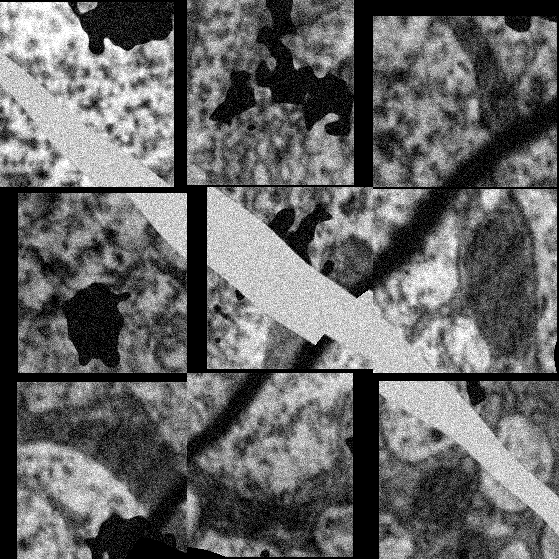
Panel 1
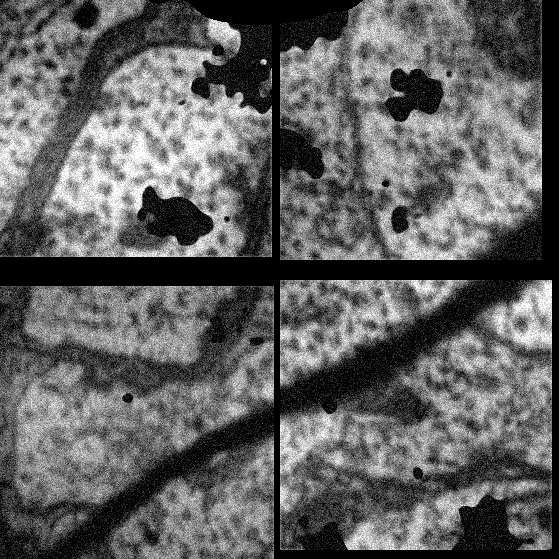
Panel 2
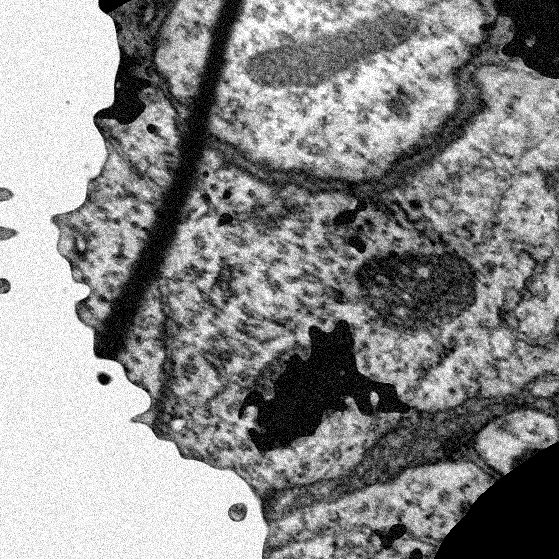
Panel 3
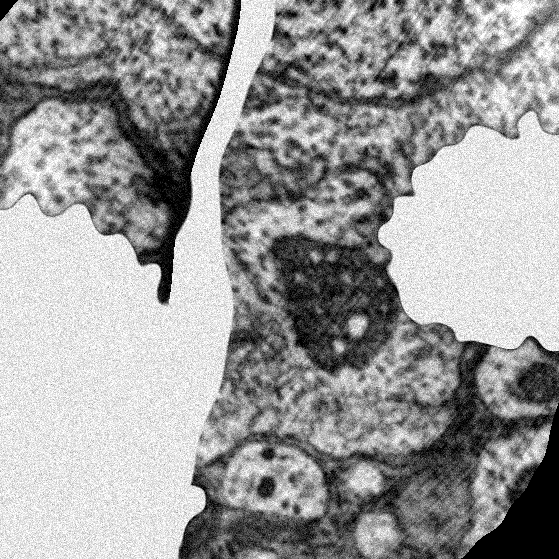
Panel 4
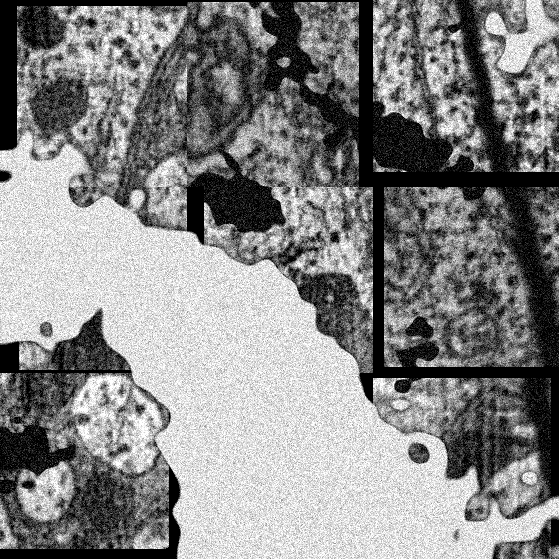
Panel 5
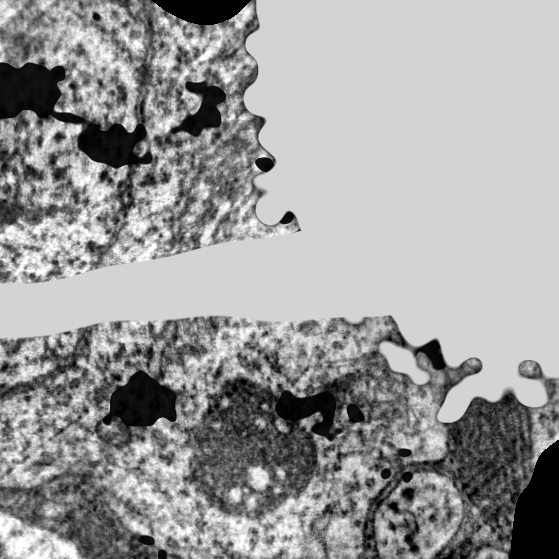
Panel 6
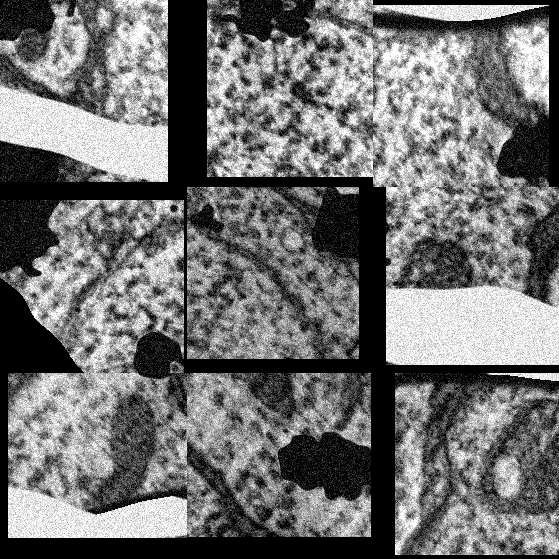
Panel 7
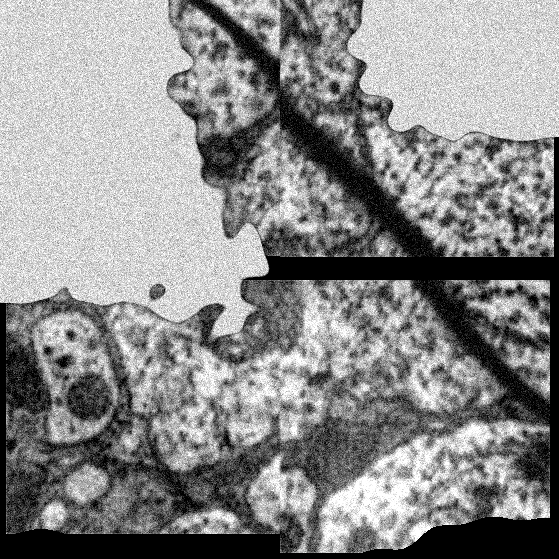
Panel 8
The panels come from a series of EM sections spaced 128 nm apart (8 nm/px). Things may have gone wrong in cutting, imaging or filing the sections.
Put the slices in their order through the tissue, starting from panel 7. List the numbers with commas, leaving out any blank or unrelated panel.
7, 3, 2, 8, 4, 6, 5, 1

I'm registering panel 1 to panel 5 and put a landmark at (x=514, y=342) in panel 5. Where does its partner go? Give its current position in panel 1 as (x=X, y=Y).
(x=138, y=358)

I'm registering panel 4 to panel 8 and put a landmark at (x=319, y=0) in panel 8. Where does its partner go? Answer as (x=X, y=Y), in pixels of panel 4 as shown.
(x=122, y=31)

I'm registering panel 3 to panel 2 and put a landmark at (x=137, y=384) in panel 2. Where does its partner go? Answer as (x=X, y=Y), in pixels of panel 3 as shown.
(x=418, y=130)

